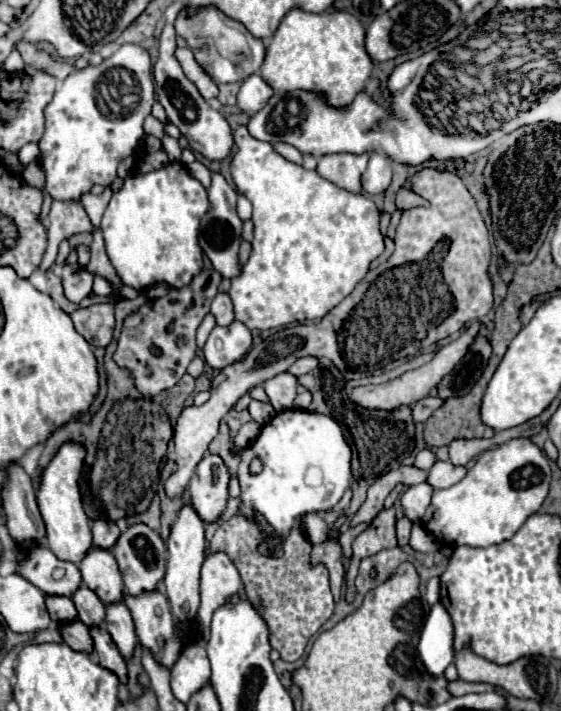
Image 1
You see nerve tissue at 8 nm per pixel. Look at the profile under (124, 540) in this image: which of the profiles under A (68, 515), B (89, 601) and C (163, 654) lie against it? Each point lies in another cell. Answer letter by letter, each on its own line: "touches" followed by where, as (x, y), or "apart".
A: apart
B: apart
C: touches (139, 592)

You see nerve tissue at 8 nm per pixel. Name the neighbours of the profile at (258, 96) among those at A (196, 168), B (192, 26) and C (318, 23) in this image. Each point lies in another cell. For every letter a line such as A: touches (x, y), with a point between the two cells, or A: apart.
A: apart
B: touches (249, 75)
C: touches (266, 81)

